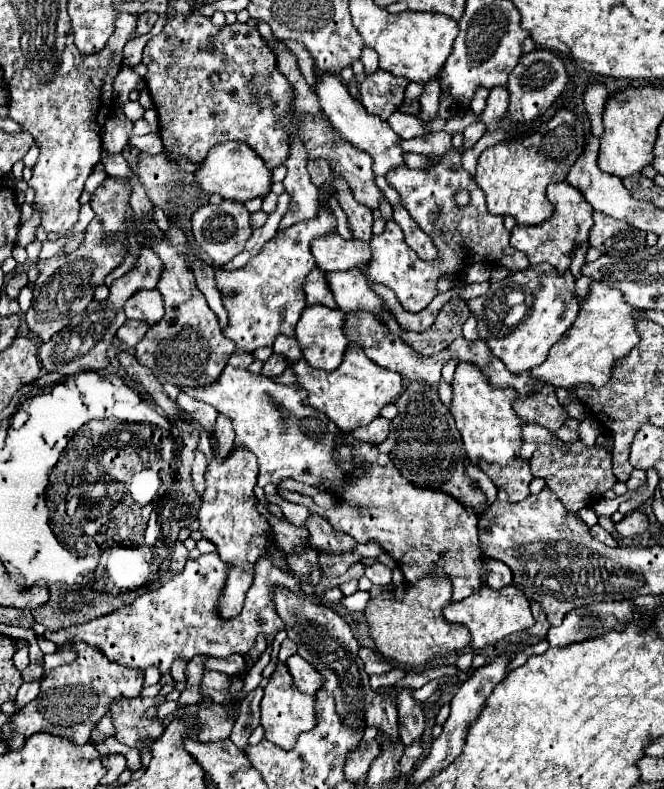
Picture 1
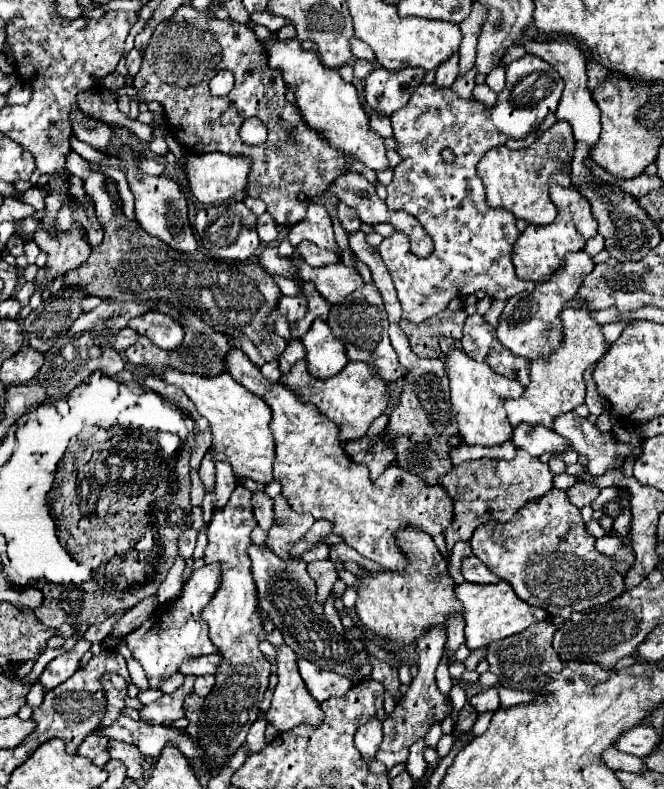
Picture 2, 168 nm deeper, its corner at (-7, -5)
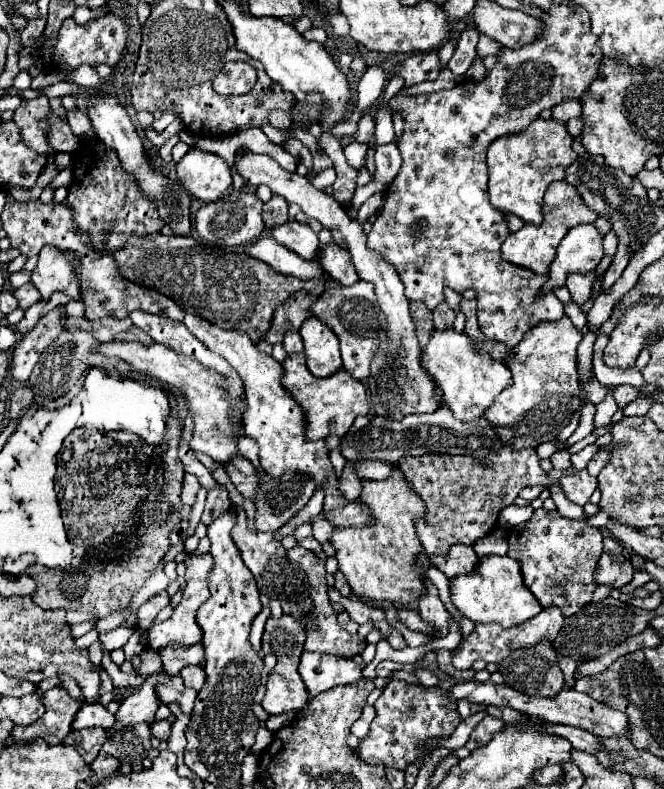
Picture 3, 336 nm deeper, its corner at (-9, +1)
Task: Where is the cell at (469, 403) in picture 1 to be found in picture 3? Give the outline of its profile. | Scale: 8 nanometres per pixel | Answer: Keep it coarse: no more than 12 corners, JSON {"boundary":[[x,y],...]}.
{"boundary":[[432,330],[424,372],[462,422],[510,386],[466,334]]}

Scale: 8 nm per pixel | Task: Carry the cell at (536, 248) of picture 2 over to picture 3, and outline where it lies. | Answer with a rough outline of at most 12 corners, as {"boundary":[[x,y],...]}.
{"boundary":[[564,180],[550,184],[542,224],[524,224],[502,244],[502,258],[548,274],[574,224],[596,222]]}

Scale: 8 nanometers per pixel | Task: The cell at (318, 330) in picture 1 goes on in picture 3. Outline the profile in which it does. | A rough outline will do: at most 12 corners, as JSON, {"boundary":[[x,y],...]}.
{"boundary":[[306,318],[300,326],[308,370],[316,378],[342,368],[338,338]]}

